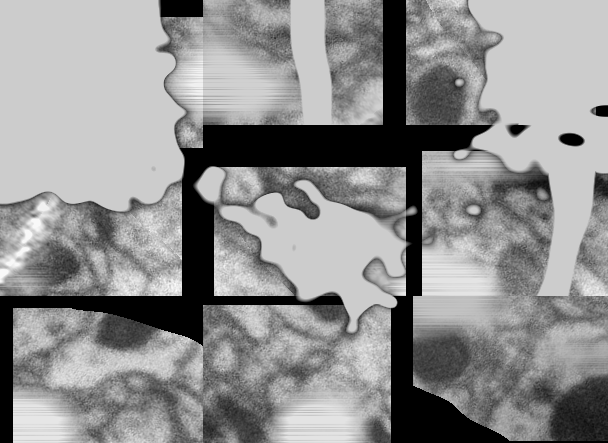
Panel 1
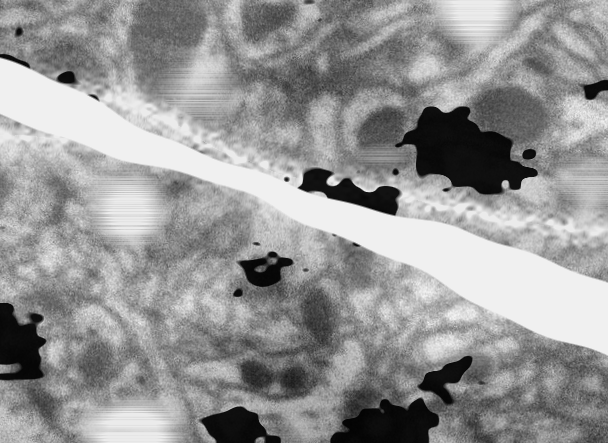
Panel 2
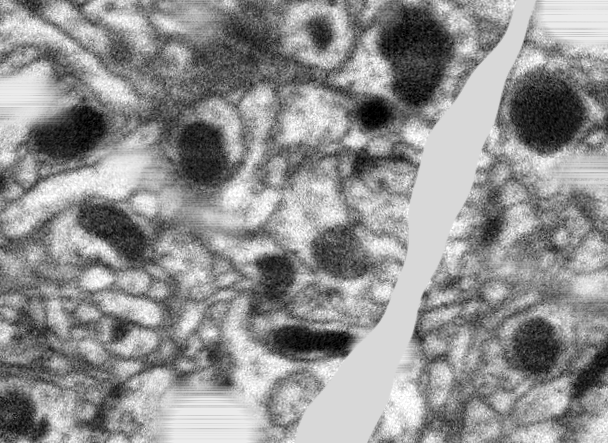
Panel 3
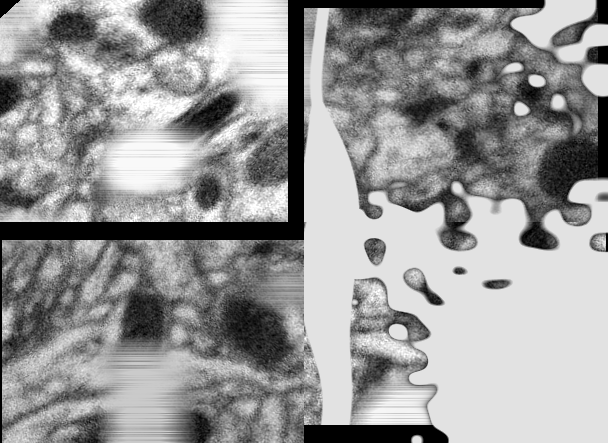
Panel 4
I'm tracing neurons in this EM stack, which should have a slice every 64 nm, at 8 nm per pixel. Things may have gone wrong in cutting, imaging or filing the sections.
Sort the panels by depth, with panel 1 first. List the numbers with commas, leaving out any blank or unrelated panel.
1, 4, 3, 2

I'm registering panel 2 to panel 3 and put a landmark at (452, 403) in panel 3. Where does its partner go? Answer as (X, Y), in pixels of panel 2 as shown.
(181, 417)

